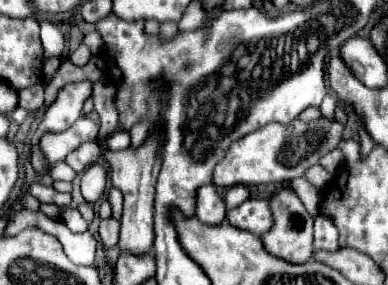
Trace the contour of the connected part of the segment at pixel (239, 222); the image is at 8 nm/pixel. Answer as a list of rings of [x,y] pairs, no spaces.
[[[248,198],[238,208],[230,210],[226,214],[226,220],[232,226],[240,230],[248,230],[256,236],[262,236],[272,228],[272,214],[268,208],[268,200],[260,200],[260,198]]]

